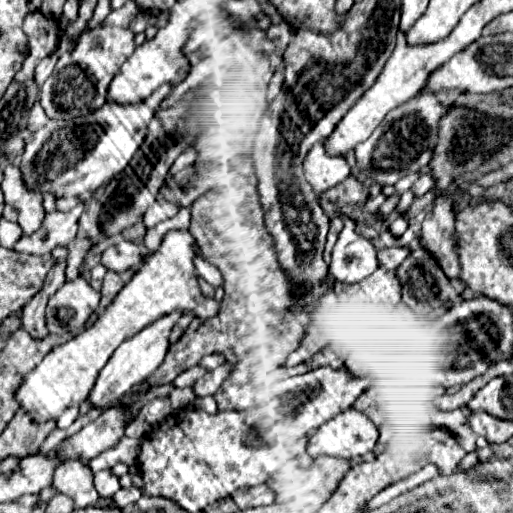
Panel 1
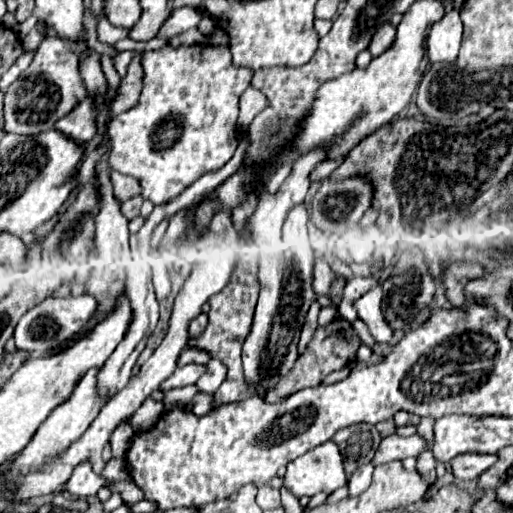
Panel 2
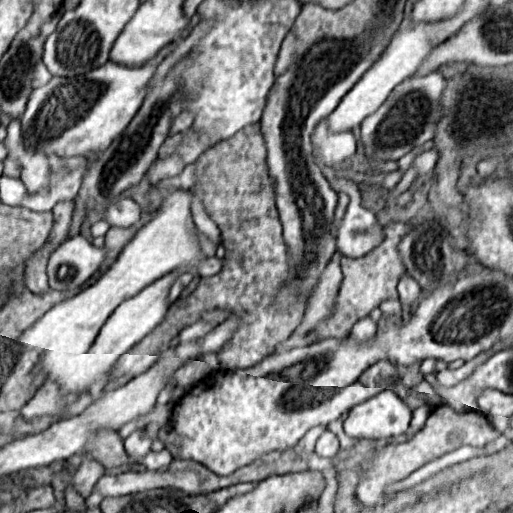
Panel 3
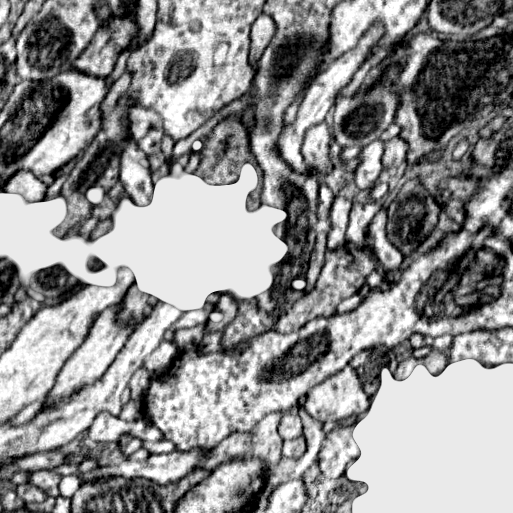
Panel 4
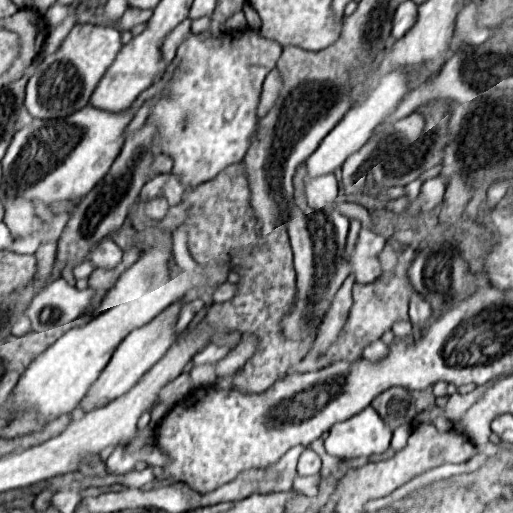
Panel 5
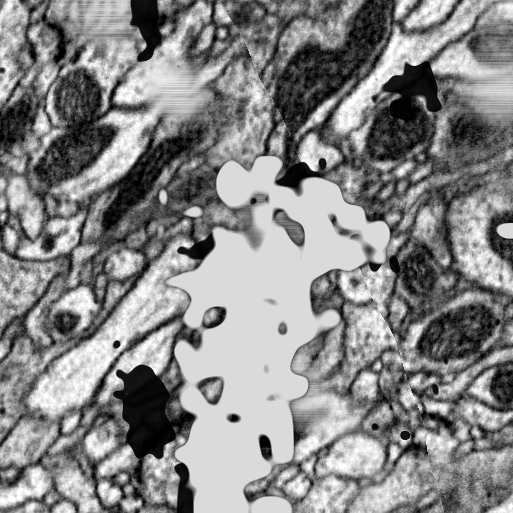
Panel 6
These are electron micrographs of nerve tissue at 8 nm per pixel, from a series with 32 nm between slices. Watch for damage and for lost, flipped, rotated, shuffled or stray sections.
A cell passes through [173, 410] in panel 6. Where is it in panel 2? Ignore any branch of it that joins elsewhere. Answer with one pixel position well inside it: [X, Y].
[182, 397]

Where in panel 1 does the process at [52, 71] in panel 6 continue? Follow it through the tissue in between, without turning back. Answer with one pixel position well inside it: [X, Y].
[45, 68]

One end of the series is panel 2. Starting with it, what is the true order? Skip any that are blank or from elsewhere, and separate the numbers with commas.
2, 4, 5, 3, 1, 6

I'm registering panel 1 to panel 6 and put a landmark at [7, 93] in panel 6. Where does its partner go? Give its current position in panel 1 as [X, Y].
[3, 87]

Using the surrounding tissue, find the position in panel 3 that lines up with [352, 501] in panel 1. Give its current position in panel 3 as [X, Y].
[386, 482]

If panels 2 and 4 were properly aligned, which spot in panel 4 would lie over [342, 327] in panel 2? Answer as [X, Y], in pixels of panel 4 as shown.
[351, 252]

